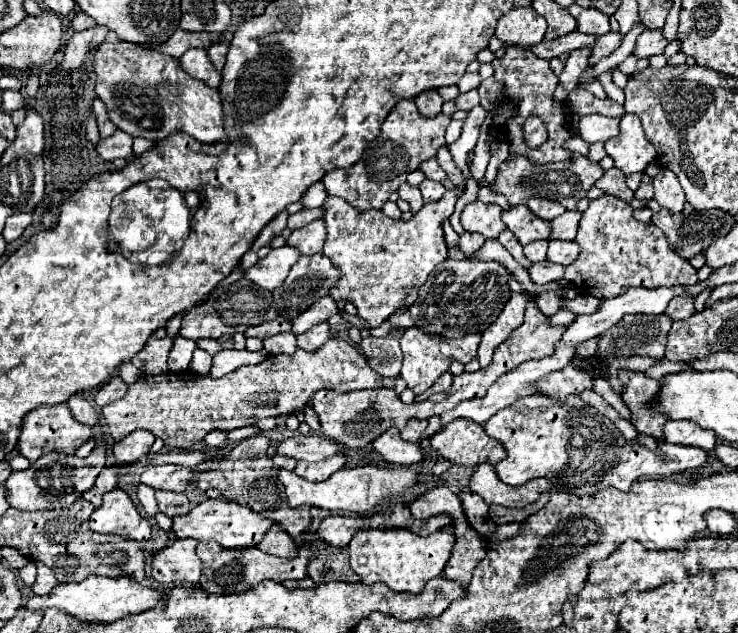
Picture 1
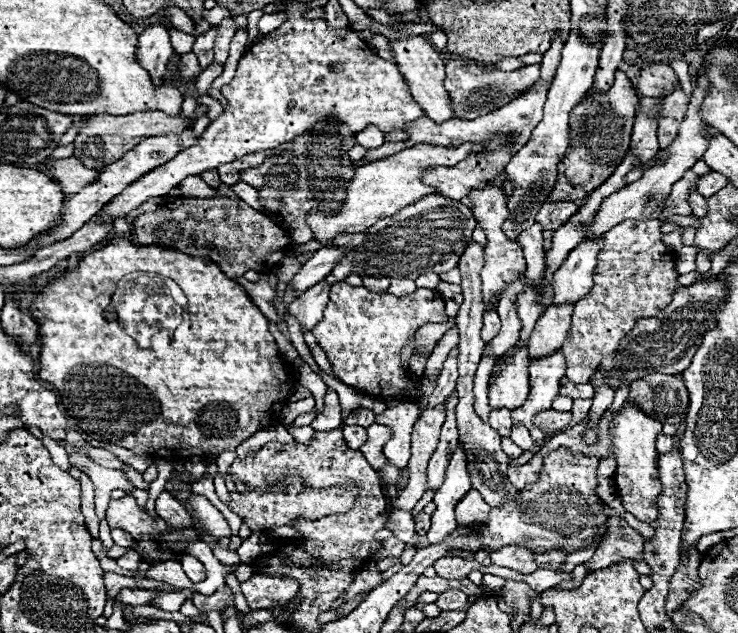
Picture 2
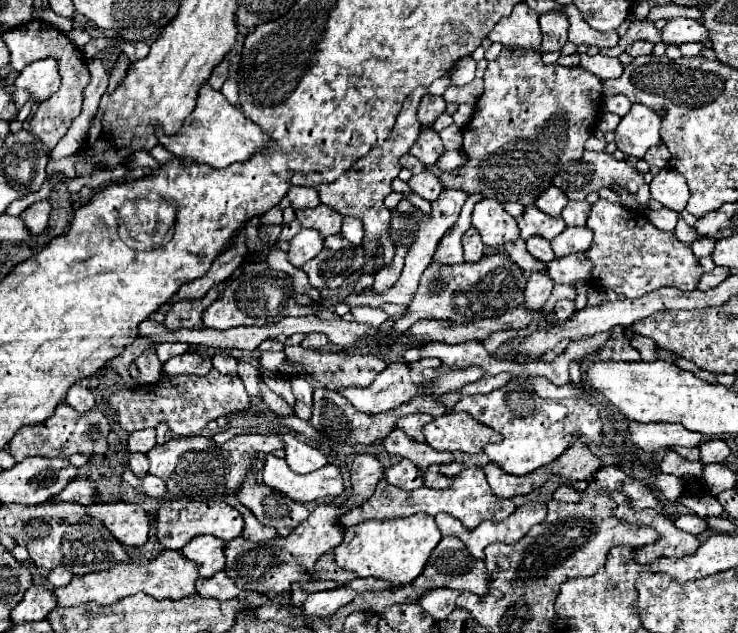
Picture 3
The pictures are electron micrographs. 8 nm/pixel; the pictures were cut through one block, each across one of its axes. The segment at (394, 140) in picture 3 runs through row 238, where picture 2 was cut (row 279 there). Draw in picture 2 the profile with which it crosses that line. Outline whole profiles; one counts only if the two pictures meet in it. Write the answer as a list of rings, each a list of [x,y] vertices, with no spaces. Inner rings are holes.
[[[366,278],[364,280],[364,286],[368,288],[368,290],[372,290],[372,292],[382,292],[382,290],[388,290],[388,286],[390,286],[390,278]]]

